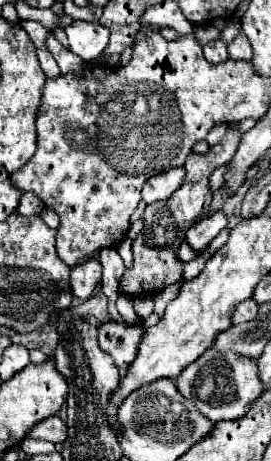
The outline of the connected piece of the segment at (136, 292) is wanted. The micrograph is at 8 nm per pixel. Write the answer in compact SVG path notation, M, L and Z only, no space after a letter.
M228 124L228 132L226 136L216 144L210 146L210 150L206 154L190 154L184 168L186 168L186 176L182 186L168 198L168 200L160 200L154 204L146 206L144 212L144 230L138 234L138 238L132 242L132 252L134 252L134 266L132 270L126 270L122 282L120 282L120 292L134 298L134 296L142 296L142 294L154 294L170 284L176 284L182 280L182 264L176 260L176 250L178 246L184 242L184 232L198 220L198 216L202 216L210 202L212 202L212 194L208 190L208 176L218 168L224 166L236 152L238 144L240 144L240 130L238 124Z

